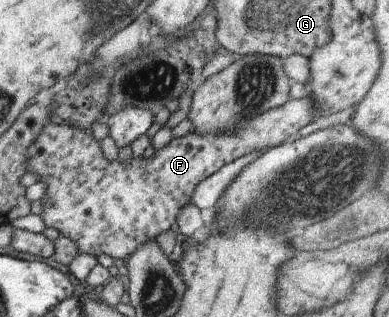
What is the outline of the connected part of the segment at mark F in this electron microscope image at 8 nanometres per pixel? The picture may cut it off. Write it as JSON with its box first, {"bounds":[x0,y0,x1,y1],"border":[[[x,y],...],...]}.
{"bounds":[26,93,318,265],"border":[[[308,93],[302,99],[294,99],[272,111],[266,111],[266,115],[258,115],[246,125],[238,127],[238,131],[234,133],[200,135],[192,131],[180,139],[173,138],[164,149],[155,151],[148,159],[132,156],[128,159],[128,163],[118,160],[108,161],[102,154],[101,141],[96,140],[93,133],[75,126],[56,125],[50,122],[42,129],[36,143],[30,145],[30,151],[26,151],[26,157],[30,161],[28,172],[36,173],[40,177],[39,181],[46,183],[46,193],[42,197],[44,207],[40,217],[46,227],[53,227],[60,231],[63,237],[72,239],[82,254],[94,257],[101,254],[109,255],[121,265],[144,243],[171,229],[174,221],[177,221],[181,208],[194,195],[195,188],[201,181],[246,153],[262,151],[268,147],[274,148],[280,142],[289,141],[294,133],[318,120],[316,107],[318,105]]]}

